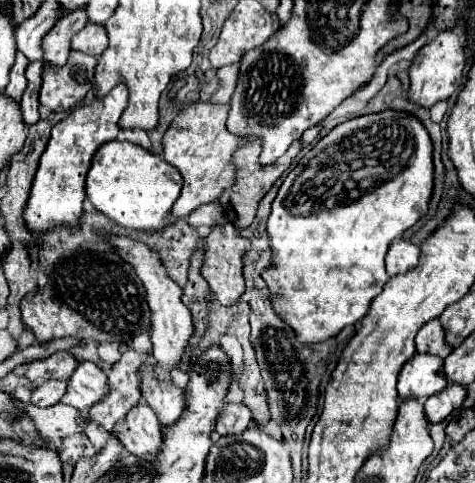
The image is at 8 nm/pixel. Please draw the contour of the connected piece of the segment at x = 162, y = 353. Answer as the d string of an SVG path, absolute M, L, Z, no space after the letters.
M115 237L115 239L109 241L109 245L113 245L127 263L135 265L135 271L137 271L139 279L143 281L145 289L147 289L147 301L149 301L151 323L153 323L153 333L151 333L153 361L155 361L153 363L153 371L155 371L155 377L159 381L171 383L171 371L173 369L179 369L181 359L183 359L183 353L185 353L185 349L189 345L189 339L191 339L191 335L195 331L191 313L189 313L189 309L181 301L183 289L177 287L167 277L161 261L159 261L159 255L153 253L147 245L143 245L139 241L133 241L133 239L127 239L127 237Z

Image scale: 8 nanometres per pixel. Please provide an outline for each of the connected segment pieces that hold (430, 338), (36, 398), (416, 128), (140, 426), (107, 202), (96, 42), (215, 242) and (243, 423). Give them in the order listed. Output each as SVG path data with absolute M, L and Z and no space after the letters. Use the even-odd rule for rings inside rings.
M431 319L427 325L423 325L417 333L415 343L417 343L417 351L439 355L441 359L445 359L451 353L451 347L447 347L445 343L445 335L443 335L439 319Z
M47 381L33 391L31 403L37 407L51 407L57 405L65 393L67 393L67 381Z
M385 109L379 113L371 113L371 115L361 115L355 119L349 119L337 127L333 127L323 139L317 141L317 145L305 155L305 159L299 161L299 165L295 167L295 171L289 173L289 177L285 179L285 185L279 189L273 207L271 207L271 215L267 219L267 231L269 231L269 239L271 239L271 251L273 251L273 265L263 273L263 279L267 281L269 289L271 289L271 301L275 311L279 313L279 317L289 323L299 341L303 343L321 343L333 335L337 335L345 325L353 325L357 323L369 309L371 299L375 295L379 295L383 291L383 285L389 281L389 275L385 273L385 255L391 247L393 241L401 239L403 233L413 227L429 209L429 201L433 195L433 177L435 177L435 165L433 165L433 143L429 137L429 131L425 129L425 125L411 113L405 111L397 111L397 109ZM355 193L361 193L359 199L351 199Z
M145 403L135 405L127 413L125 421L115 425L113 433L119 437L123 447L137 457L159 455L159 451L163 447L161 425L159 425L155 413L151 411L151 407Z
M107 141L99 147L87 173L87 199L97 211L113 219L123 229L163 231L171 225L171 207L181 193L181 173L139 145Z
M87 25L73 37L71 49L97 57L103 53L103 49L107 49L107 31L103 29L103 25Z
M225 223L223 227L213 227L211 233L205 239L205 261L203 261L203 277L207 279L213 297L225 305L231 307L239 301L239 297L245 293L245 279L243 279L243 255L251 249L251 241L247 237L241 237L239 229L235 225Z
M227 403L217 417L217 433L219 435L239 435L251 423L251 411L243 403Z

